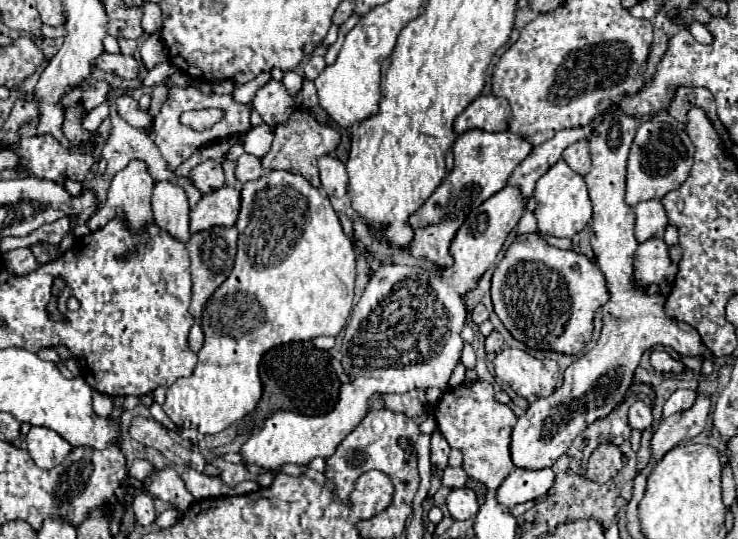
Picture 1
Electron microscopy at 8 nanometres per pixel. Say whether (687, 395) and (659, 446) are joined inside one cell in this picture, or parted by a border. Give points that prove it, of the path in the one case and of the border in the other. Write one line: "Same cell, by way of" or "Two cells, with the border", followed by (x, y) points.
Two cells, with the border (663, 418), (670, 417), (675, 413), (679, 413), (679, 411), (686, 411), (695, 404), (698, 396)

